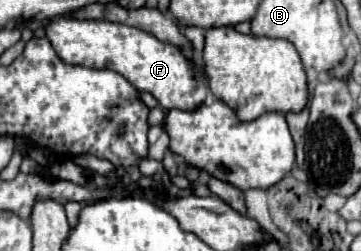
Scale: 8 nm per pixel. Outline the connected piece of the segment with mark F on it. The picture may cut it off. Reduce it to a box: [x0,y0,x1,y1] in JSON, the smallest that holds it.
[45,16,209,112]

